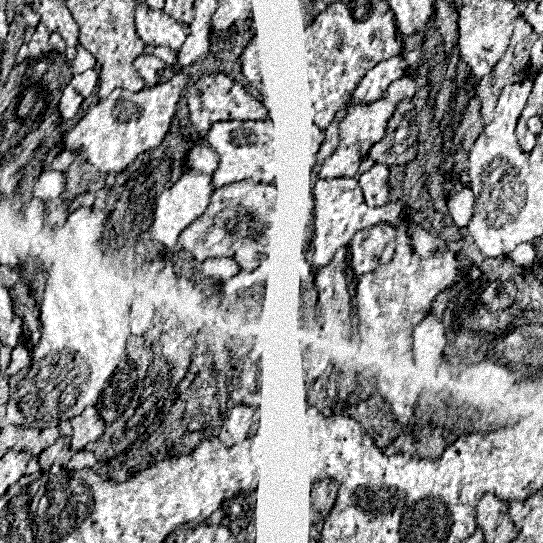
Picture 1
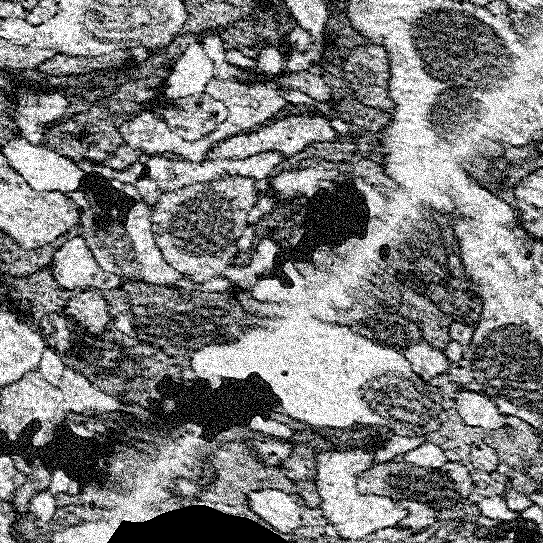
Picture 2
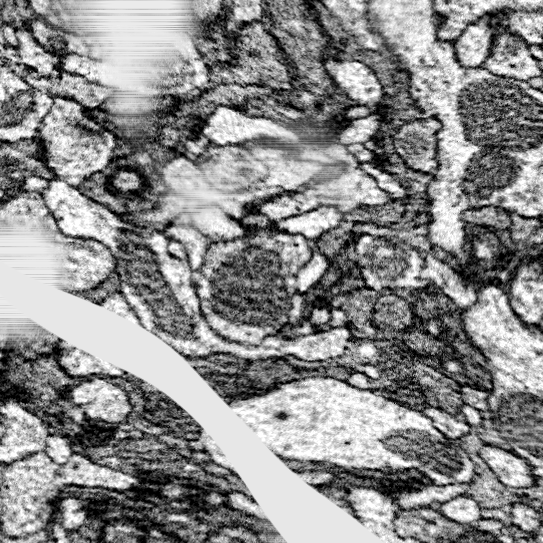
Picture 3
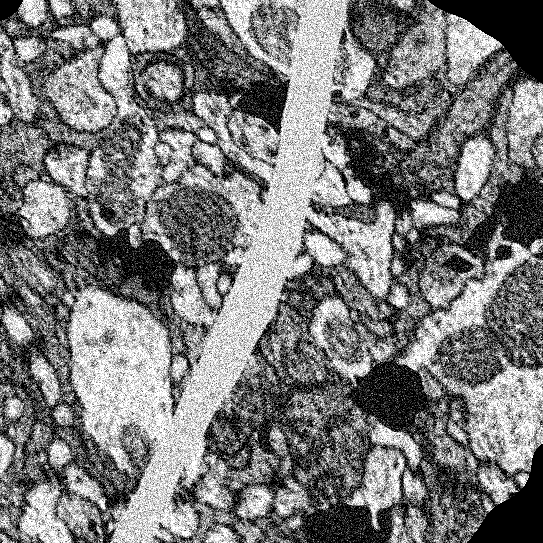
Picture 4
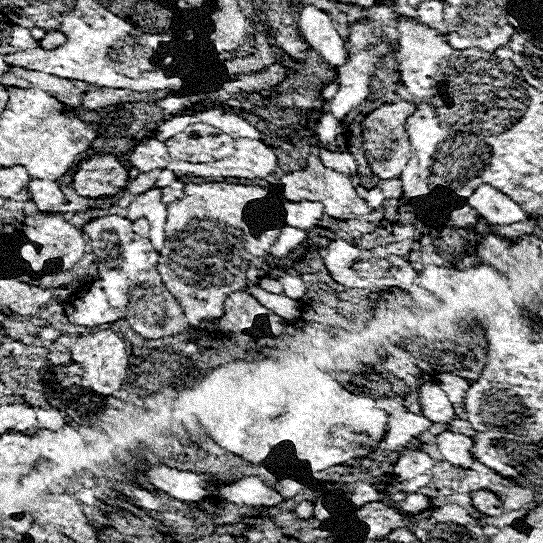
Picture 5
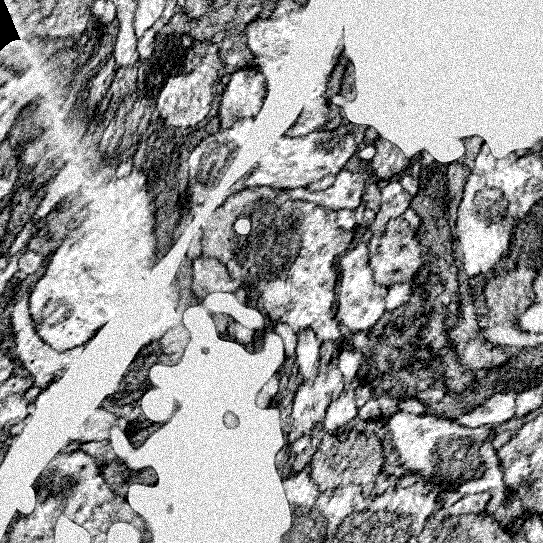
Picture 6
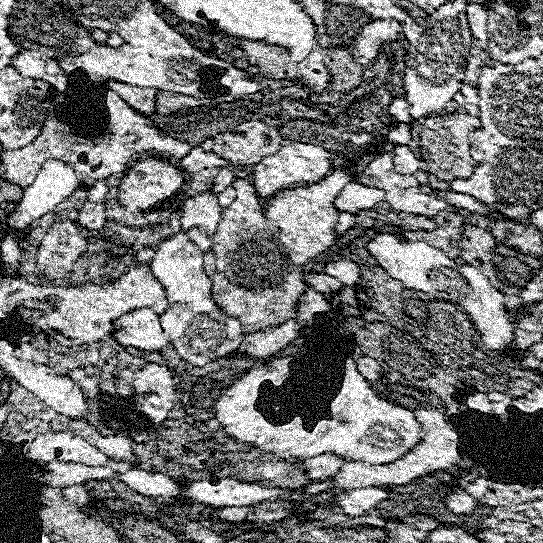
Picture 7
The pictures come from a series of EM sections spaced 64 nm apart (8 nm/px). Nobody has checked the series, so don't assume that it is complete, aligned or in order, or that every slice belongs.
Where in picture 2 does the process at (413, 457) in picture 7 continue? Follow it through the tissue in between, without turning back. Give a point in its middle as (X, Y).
(429, 363)

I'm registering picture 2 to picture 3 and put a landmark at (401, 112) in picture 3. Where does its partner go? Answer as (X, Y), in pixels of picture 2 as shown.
(346, 38)

